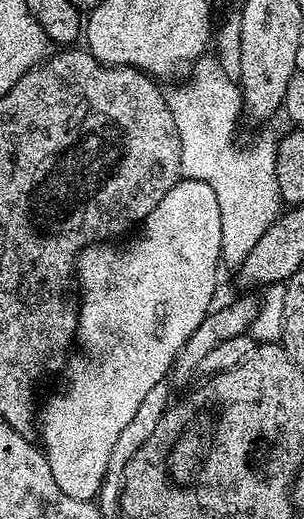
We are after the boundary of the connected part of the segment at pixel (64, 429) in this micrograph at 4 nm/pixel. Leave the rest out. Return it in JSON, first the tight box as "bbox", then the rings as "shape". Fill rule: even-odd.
{"bbox":[39,177,222,501],"shape":[[[183,177],[167,197],[151,209],[132,237],[118,243],[92,243],[78,255],[75,264],[75,283],[79,288],[76,350],[68,356],[63,368],[63,375],[69,380],[46,403],[44,400],[39,411],[39,443],[59,489],[63,489],[67,497],[93,501],[101,494],[107,461],[111,461],[111,448],[119,433],[123,433],[131,417],[135,417],[149,390],[155,389],[157,383],[166,382],[181,346],[195,329],[199,329],[214,306],[217,263],[222,262],[222,237],[219,201],[215,201],[215,193],[206,183]]]}

